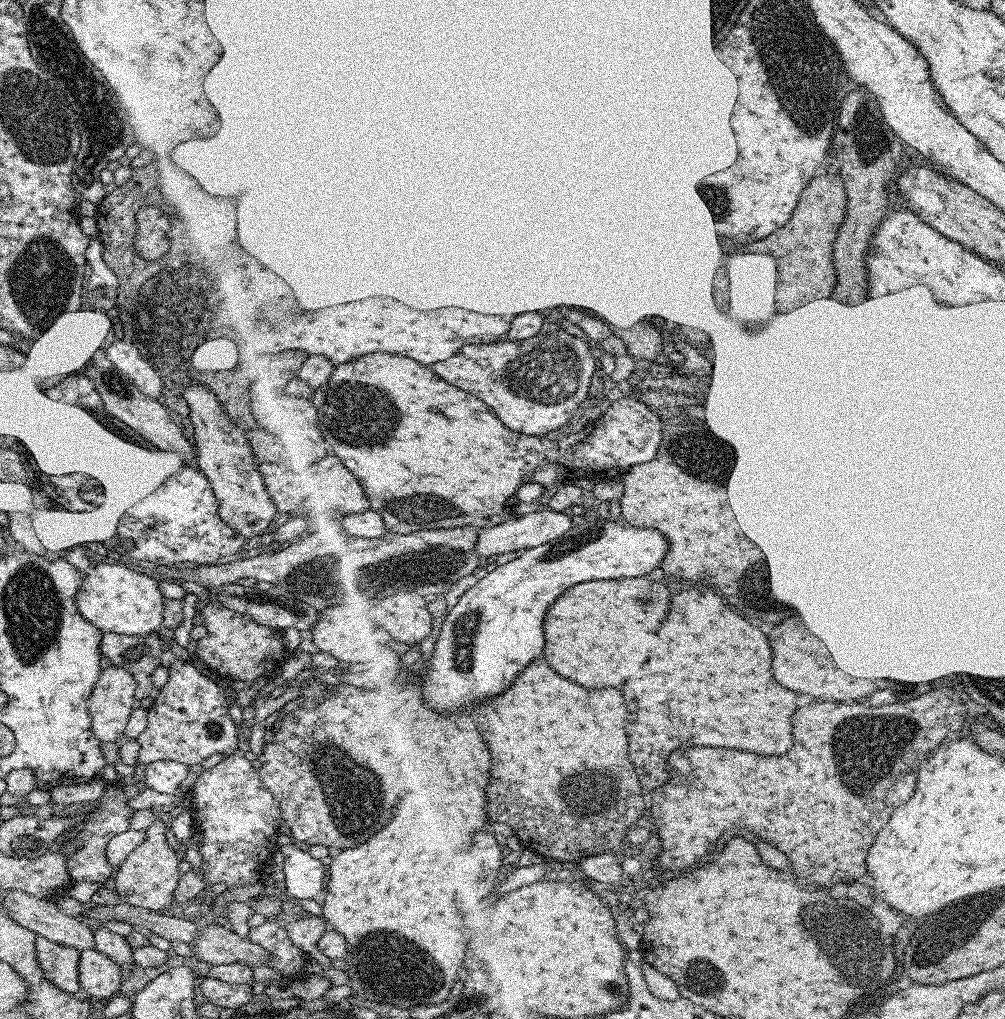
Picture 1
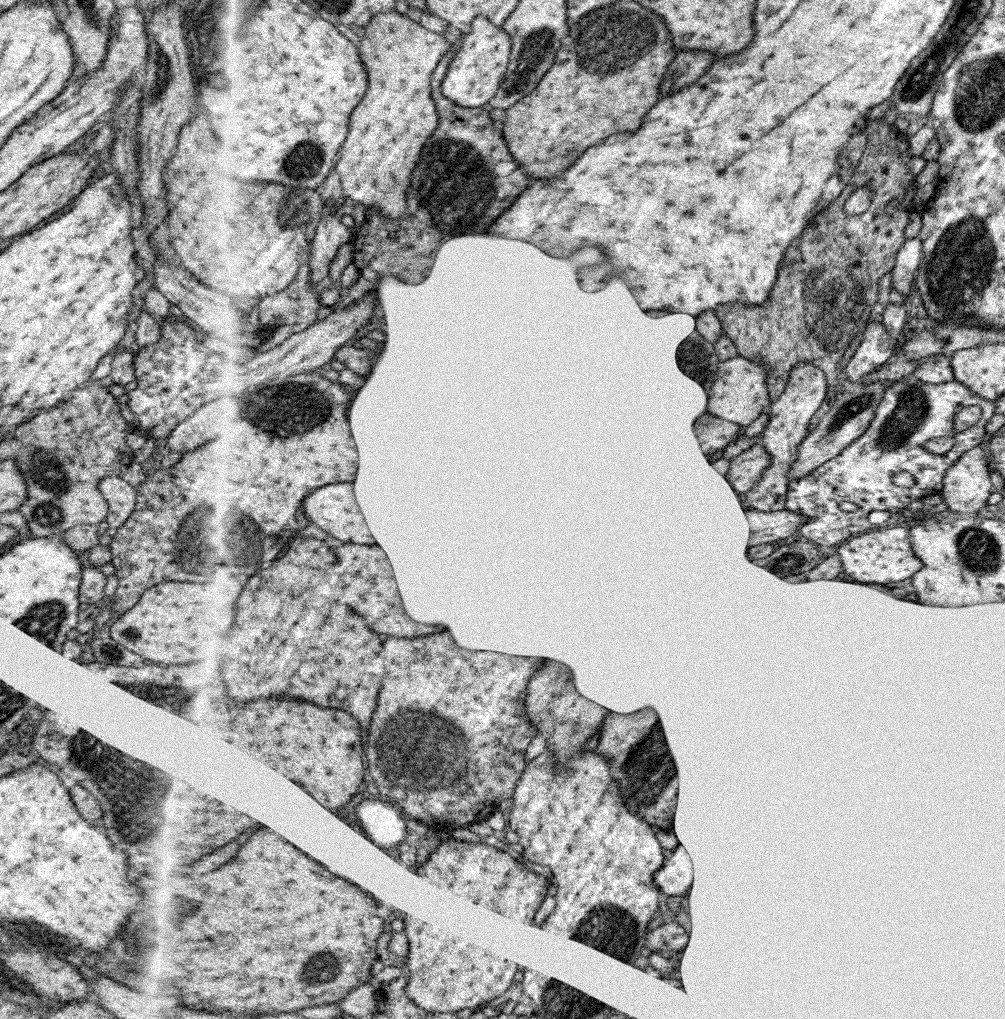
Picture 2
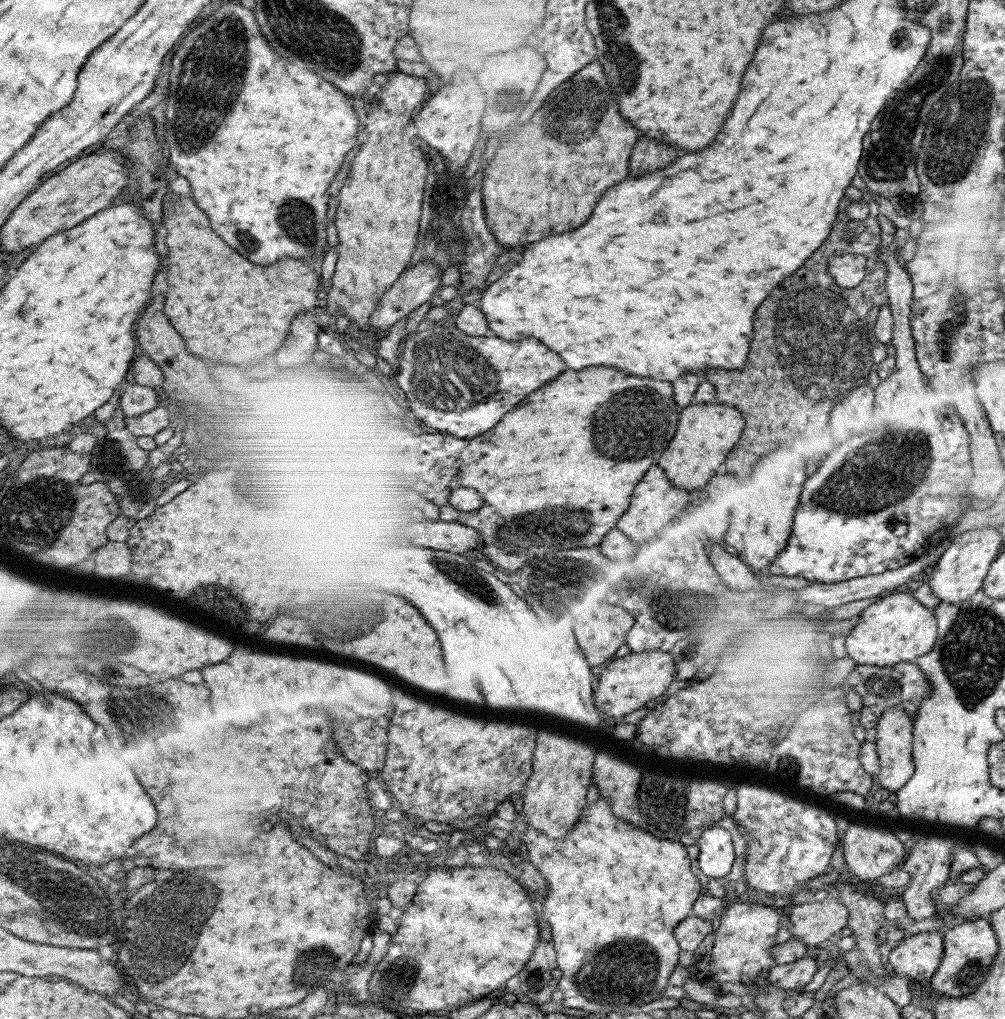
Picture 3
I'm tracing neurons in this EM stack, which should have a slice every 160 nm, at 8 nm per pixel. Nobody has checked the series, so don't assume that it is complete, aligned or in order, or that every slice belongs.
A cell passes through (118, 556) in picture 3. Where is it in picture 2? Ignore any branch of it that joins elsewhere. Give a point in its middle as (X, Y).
(122, 499)

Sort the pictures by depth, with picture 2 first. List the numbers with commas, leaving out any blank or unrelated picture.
2, 1, 3

